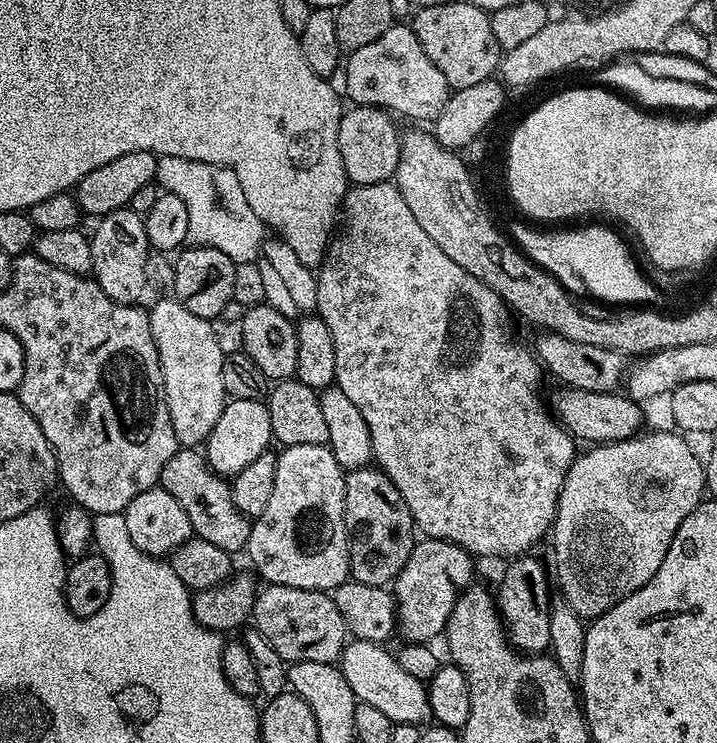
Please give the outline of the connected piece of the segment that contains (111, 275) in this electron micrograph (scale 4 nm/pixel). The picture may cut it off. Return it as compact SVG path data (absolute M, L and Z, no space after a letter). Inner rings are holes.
M129 206L99 217L95 224L96 229L90 232L91 275L98 287L114 302L139 305L148 288L150 255L143 215Z

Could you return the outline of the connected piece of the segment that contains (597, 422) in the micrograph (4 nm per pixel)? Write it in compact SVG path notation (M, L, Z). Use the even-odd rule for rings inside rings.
M556 386L552 392L550 411L560 425L577 441L589 440L589 445L612 444L615 440L625 440L641 431L640 423L644 412L639 403L619 391L587 392L581 388ZM620 395L620 396L619 396Z

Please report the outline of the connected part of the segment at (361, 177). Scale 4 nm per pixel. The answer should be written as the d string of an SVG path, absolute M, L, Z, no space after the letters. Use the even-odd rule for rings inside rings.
M361 104L352 106L341 115L338 122L338 154L342 154L342 166L346 170L349 181L353 185L358 184L383 184L391 181L396 174L398 166L398 158L400 157L401 133L396 133L397 121L394 119L393 113L377 108L370 104Z

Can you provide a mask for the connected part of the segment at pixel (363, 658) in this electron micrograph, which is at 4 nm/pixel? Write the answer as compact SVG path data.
M353 639L345 643L344 651L338 661L340 673L350 682L350 690L354 690L357 701L361 704L375 706L390 718L393 724L425 723L432 715L428 701L428 689L425 681L406 674L402 666L398 666L395 655L384 649L383 643L375 644L369 640Z

